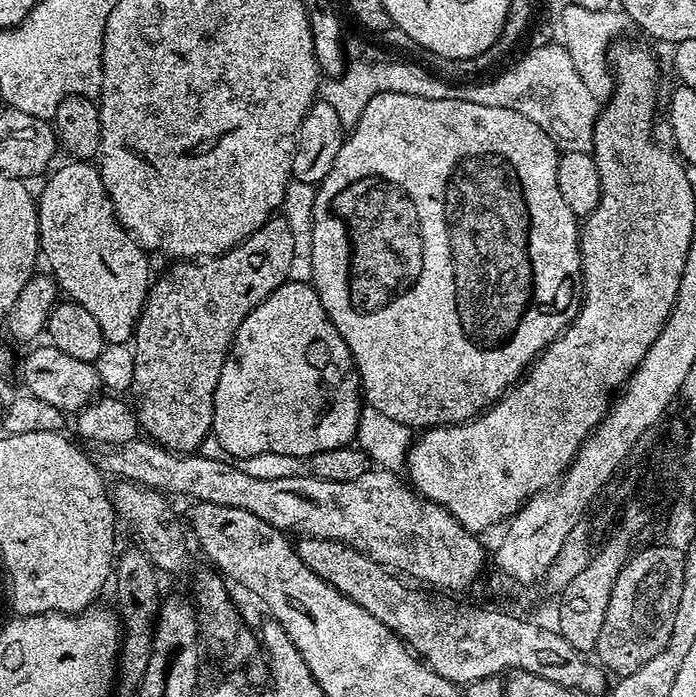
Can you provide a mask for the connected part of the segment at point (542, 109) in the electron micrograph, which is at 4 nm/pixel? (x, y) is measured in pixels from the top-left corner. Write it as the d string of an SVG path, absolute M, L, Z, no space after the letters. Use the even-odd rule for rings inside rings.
M563 43L540 44L532 48L517 64L509 63L501 76L493 75L493 80L483 82L449 82L425 68L419 62L407 64L404 60L391 58L386 62L355 61L349 63L342 75L328 78L321 83L319 95L334 111L346 130L358 126L366 102L378 94L414 94L418 98L454 98L458 102L478 102L478 106L502 106L502 110L514 110L526 114L554 142L561 153L591 152L594 142L596 119L600 116L601 101L590 94L573 59L564 48ZM496 76L496 77L495 77ZM488 80L488 81L487 81ZM484 83L485 84L480 84Z

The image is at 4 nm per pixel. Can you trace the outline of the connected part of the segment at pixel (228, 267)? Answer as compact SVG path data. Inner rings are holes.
M277 214L271 217L263 224L253 236L248 236L236 248L231 248L229 252L223 252L221 256L201 259L199 262L176 262L173 268L168 268L160 277L151 281L148 290L148 300L144 304L144 309L140 315L140 321L136 323L136 335L134 337L134 382L132 383L131 395L136 395L134 399L134 411L138 417L138 424L141 429L144 428L149 437L162 448L167 448L170 452L179 452L181 454L192 454L197 451L196 448L204 439L209 439L212 430L212 419L214 418L214 390L218 390L218 378L222 378L222 366L228 357L228 351L232 348L234 338L238 334L238 326L246 322L246 318L278 286L282 286L288 280L290 274L290 262L294 259L294 234L290 234L290 226L284 221L283 215Z

